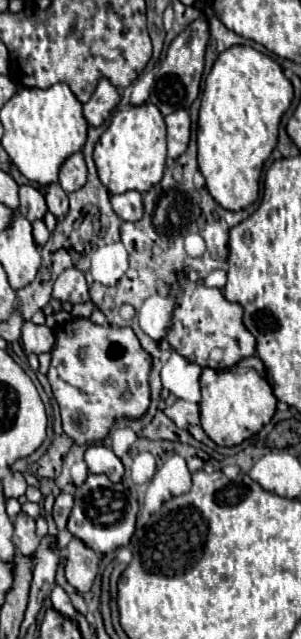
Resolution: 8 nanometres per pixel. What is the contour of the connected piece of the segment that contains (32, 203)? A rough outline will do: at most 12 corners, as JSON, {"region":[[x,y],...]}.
{"region":[[33,185],[19,187],[19,213],[29,221],[47,213]]}

